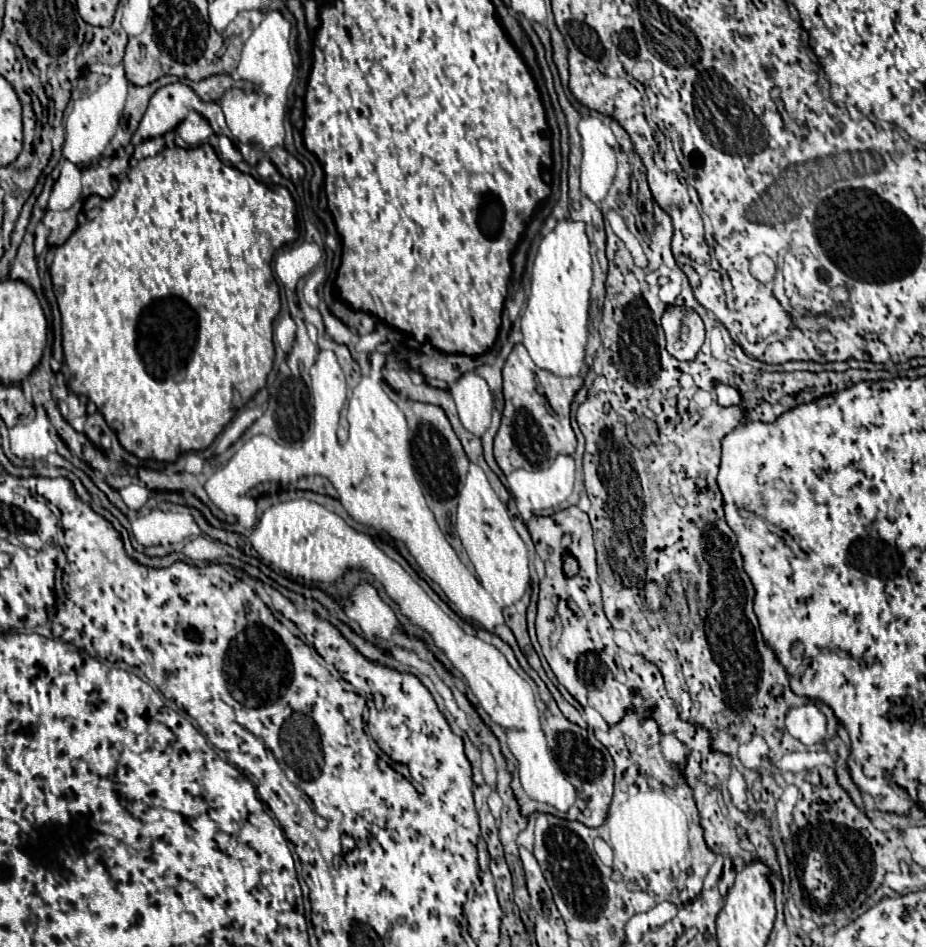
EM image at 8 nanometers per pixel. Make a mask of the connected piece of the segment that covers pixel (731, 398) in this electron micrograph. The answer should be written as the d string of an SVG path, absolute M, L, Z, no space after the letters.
M717 385L715 389L717 393L717 401L723 405L723 407L731 407L731 405L737 405L743 409L743 397L737 389L729 387L729 385Z

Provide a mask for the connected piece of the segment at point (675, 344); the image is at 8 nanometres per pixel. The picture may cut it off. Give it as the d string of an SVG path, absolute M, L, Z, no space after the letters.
M669 305L663 313L661 325L667 335L667 351L675 359L695 359L705 337L701 317L693 309Z

